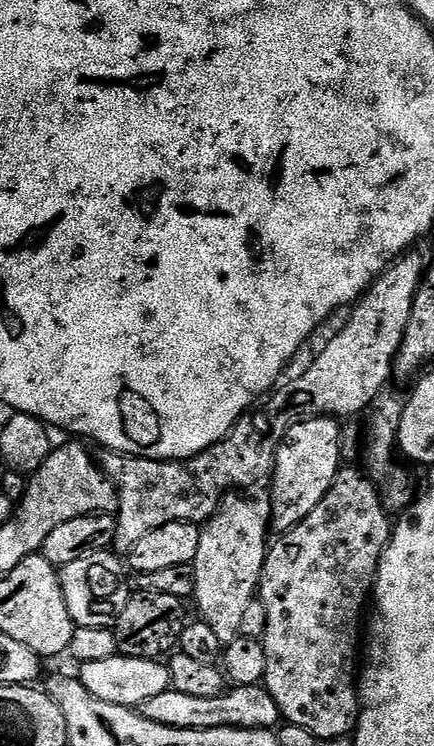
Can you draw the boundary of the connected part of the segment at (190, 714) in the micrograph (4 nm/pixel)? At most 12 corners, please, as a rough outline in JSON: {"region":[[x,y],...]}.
{"region":[[263,686],[214,698],[169,690],[138,711],[190,730],[267,728],[282,720]]}

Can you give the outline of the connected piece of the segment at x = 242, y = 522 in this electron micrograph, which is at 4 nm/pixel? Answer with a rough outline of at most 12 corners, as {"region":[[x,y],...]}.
{"region":[[225,499],[204,521],[194,605],[241,636],[270,547],[271,499]]}

